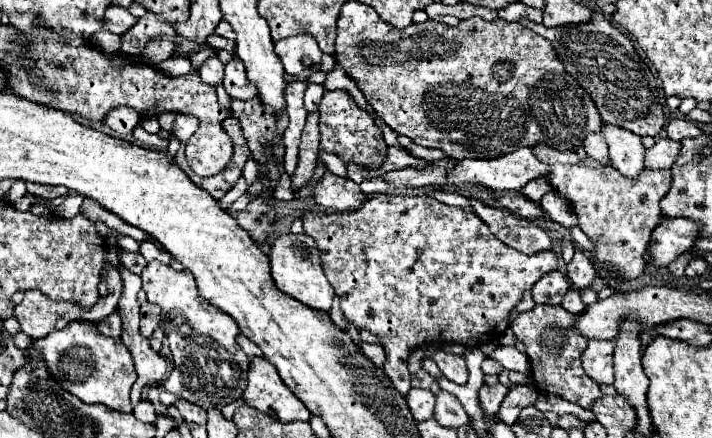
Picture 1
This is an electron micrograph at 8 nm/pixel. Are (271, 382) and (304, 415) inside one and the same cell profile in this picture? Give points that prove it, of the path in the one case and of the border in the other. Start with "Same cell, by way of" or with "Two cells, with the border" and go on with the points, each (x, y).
Same cell, by way of (284, 395)

